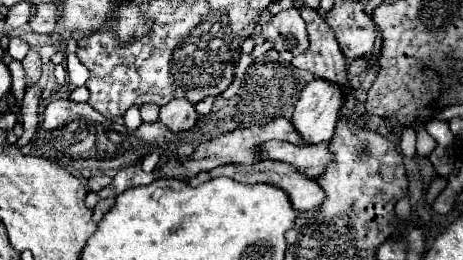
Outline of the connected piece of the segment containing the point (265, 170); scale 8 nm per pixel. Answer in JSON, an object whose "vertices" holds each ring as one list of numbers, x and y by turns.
{"vertices":[[254,162,254,164,226,164,210,172,210,176,228,176,242,184,272,184,282,188,292,202,294,210,310,210,324,202,324,190,316,180,302,176,294,166,282,162]]}

